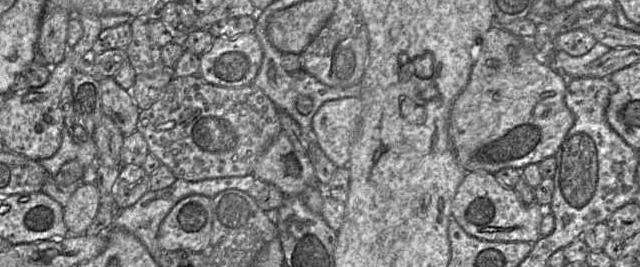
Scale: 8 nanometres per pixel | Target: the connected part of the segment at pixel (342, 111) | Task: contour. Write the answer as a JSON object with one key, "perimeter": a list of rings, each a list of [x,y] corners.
{"perimeter":[[[347,97],[325,102],[313,117],[318,146],[338,168],[348,167],[362,109],[359,97]]]}

